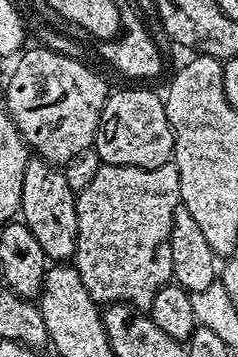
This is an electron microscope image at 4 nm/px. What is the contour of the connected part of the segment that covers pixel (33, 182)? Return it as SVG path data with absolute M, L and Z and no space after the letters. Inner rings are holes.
M37 155L31 156L24 171L20 220L32 235L36 235L36 243L44 247L44 255L51 262L66 263L73 258L78 246L76 194L68 187L68 180L59 166Z

